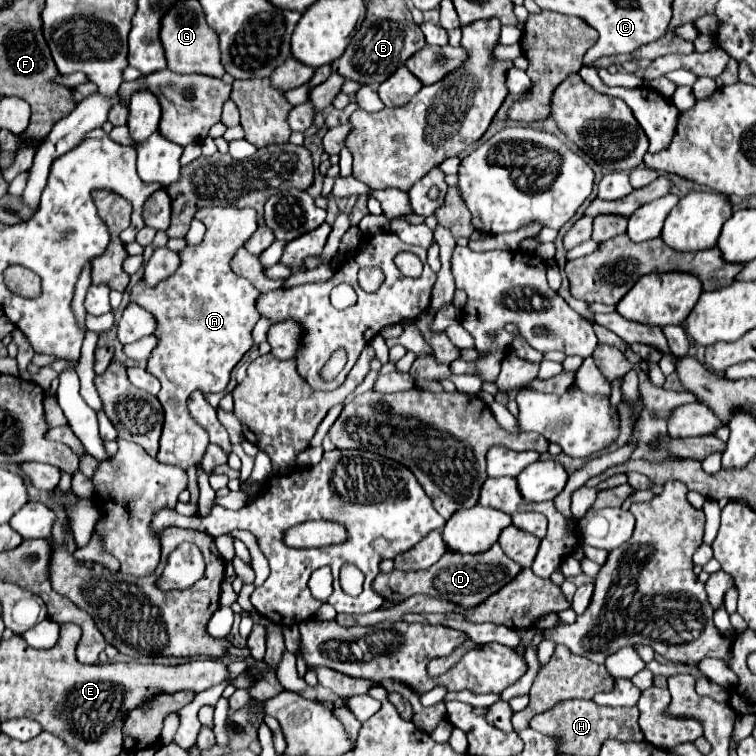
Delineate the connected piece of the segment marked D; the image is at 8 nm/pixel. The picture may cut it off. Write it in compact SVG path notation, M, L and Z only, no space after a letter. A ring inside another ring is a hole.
M495 544L487 552L481 554L459 554L459 552L445 552L439 562L435 562L427 570L419 572L399 572L393 570L389 574L379 574L373 580L373 590L383 596L385 600L405 600L413 594L427 594L433 598L447 600L461 608L475 608L481 602L487 600L487 596L493 596L499 592L505 584L509 584L517 574L521 572L521 566L513 562L509 556L503 554L501 546ZM389 578L389 582L387 582Z

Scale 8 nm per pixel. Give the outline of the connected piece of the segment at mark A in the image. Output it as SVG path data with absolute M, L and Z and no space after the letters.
M201 208L195 214L207 226L205 240L199 246L189 246L181 256L181 266L155 288L137 282L131 290L131 300L151 310L157 318L159 344L151 352L147 372L159 378L159 402L165 410L165 424L159 440L157 460L183 470L195 466L207 450L207 432L191 420L187 398L193 390L218 393L227 388L231 370L253 346L251 330L259 320L255 300L259 290L249 280L231 270L231 260L243 242L255 232L255 210L251 208Z

